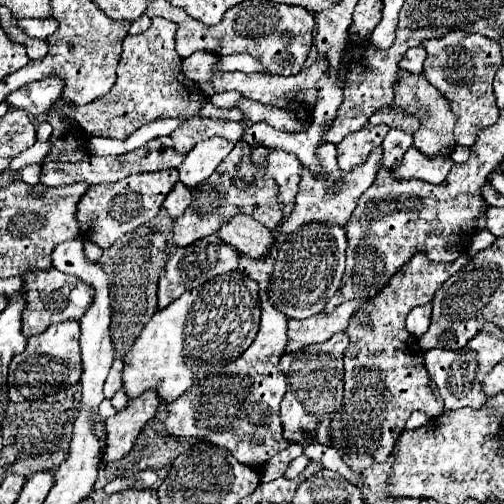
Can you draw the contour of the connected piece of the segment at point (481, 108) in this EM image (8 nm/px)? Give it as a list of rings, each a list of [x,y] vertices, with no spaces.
[[[451,32],[441,40],[427,40],[423,46],[427,50],[423,74],[451,100],[451,108],[457,116],[455,138],[461,146],[473,146],[477,130],[495,124],[499,118],[493,94],[493,78],[499,62],[503,60],[501,48],[495,40],[469,32]]]

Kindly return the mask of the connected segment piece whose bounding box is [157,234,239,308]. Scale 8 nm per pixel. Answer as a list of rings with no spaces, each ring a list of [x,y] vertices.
[[[211,234],[211,236],[205,236],[185,248],[179,248],[175,254],[171,254],[167,258],[167,264],[161,272],[161,278],[159,278],[159,290],[157,290],[157,298],[159,298],[159,308],[165,308],[169,302],[173,302],[175,298],[179,298],[179,294],[183,294],[187,288],[195,288],[199,286],[201,282],[217,276],[217,274],[223,274],[223,272],[229,272],[229,270],[235,270],[239,266],[239,252],[225,244],[217,234]]]

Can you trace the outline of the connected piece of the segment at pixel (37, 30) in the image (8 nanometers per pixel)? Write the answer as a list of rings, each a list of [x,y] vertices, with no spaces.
[[[21,18],[19,26],[23,26],[23,30],[33,38],[47,38],[47,34],[53,34],[57,30],[57,22],[53,22],[53,18],[47,18],[47,20]]]

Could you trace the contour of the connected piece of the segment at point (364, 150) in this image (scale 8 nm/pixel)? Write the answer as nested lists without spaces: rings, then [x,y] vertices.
[[[379,124],[379,126],[363,126],[361,130],[347,134],[341,144],[337,146],[337,162],[339,168],[351,170],[357,164],[363,164],[367,160],[367,154],[383,142],[389,126]]]

